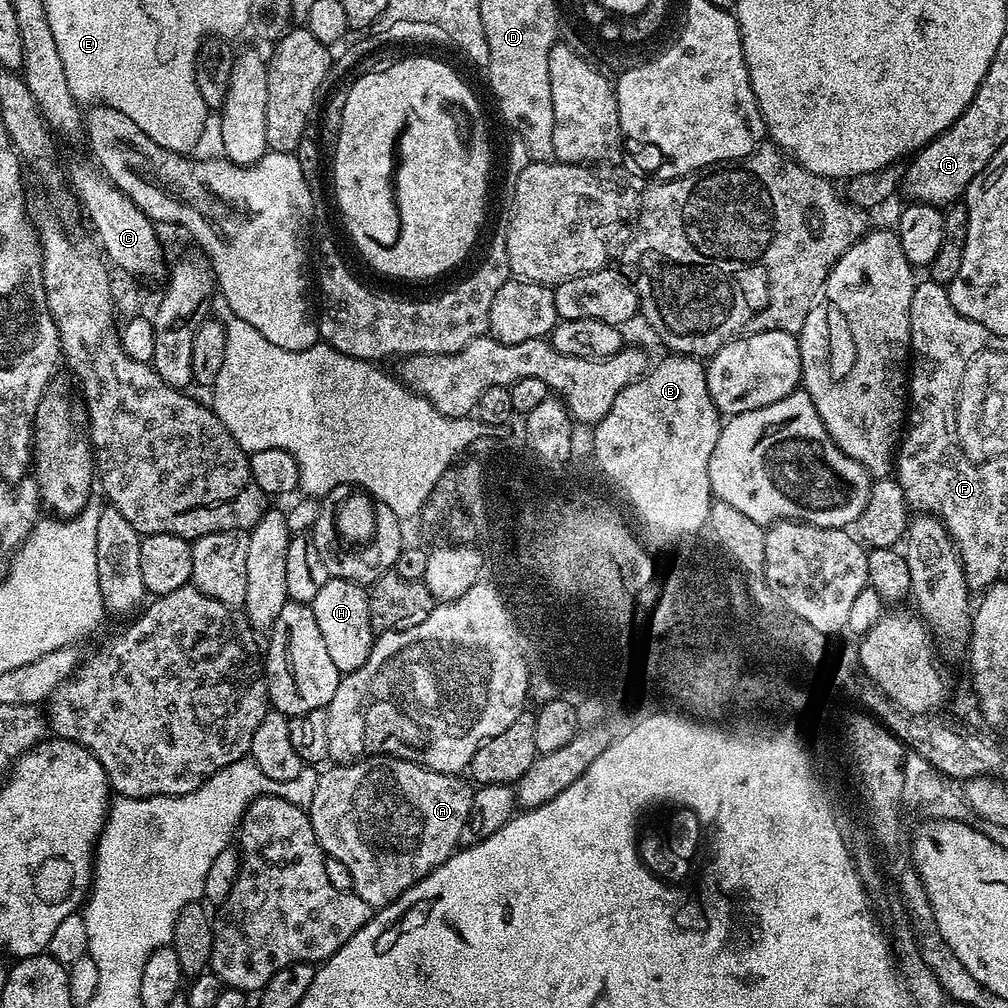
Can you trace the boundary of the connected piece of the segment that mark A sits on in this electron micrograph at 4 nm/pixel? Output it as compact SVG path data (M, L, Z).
M366 756L363 760L332 767L336 768L325 767L323 769L325 772L321 771L316 777L315 784L311 785L312 801L306 804L306 811L308 817L312 820L314 834L318 838L321 848L324 849L327 855L342 860L343 865L350 870L350 875L353 879L351 891L361 896L373 910L379 910L387 904L392 904L403 892L410 890L410 886L414 886L419 880L426 878L434 869L442 866L442 862L449 860L453 852L457 851L460 844L462 826L466 826L466 818L470 814L470 802L474 791L473 785L467 779L465 779L466 781L460 780L464 778L451 772L435 772L426 766L403 760L397 756Z

